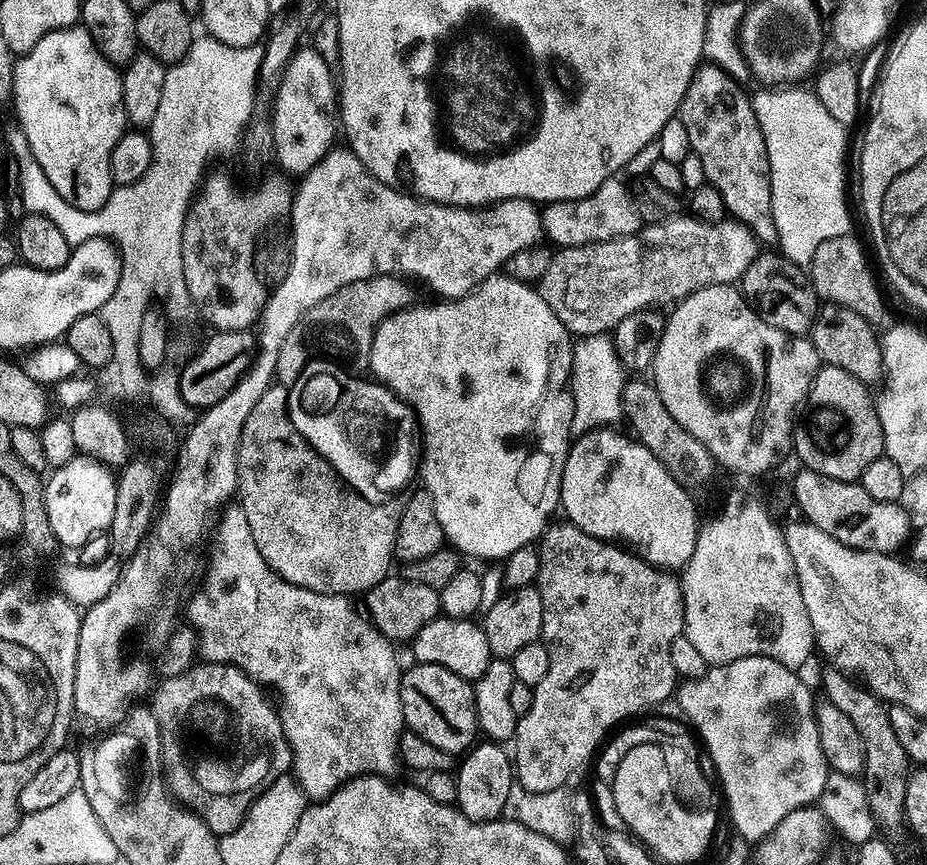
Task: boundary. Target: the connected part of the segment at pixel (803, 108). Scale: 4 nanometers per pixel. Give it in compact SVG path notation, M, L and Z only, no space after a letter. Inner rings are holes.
M784 86L779 90L752 92L752 109L758 118L758 126L766 142L766 154L770 162L770 186L772 187L772 213L778 248L787 260L801 266L811 265L814 250L830 238L849 235L852 216L848 213L848 200L844 197L844 132L845 125L834 122L826 106L804 86Z

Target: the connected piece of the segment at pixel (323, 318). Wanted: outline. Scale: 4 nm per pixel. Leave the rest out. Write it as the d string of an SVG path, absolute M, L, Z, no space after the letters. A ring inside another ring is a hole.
M377 274L370 279L360 279L348 283L341 290L318 302L304 316L304 323L296 324L286 342L279 351L276 367L277 381L291 386L312 358L310 353L309 322L336 322L336 354L337 359L348 358L356 363L357 371L362 372L369 367L369 352L372 349L373 334L376 326L386 317L409 307L407 281L394 274Z

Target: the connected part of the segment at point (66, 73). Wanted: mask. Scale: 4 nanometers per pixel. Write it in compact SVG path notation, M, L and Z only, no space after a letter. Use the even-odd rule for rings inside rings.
M73 26L63 28L62 30L54 30L50 34L46 34L46 38L38 38L38 42L29 52L23 53L14 63L14 86L12 87L11 107L16 107L14 113L15 119L18 121L20 129L24 132L26 142L30 146L30 150L34 154L34 158L38 162L38 166L42 166L42 171L46 173L46 178L50 178L50 186L54 186L54 190L58 190L58 194L62 194L62 198L66 198L66 202L70 202L70 206L74 206L83 212L93 212L99 208L103 208L105 202L110 198L114 183L112 180L111 155L115 146L119 144L119 140L123 138L126 129L129 127L128 115L122 104L122 72L115 64L111 64L108 59L98 50L98 46L94 42L94 38L90 38L90 34L82 26Z

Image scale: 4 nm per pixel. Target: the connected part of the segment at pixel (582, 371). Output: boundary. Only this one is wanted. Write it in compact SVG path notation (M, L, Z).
M611 335L579 337L572 345L572 378L570 391L572 404L575 406L572 415L573 437L585 436L595 428L612 426L624 414L622 394L626 383L626 369L616 352L616 342Z

